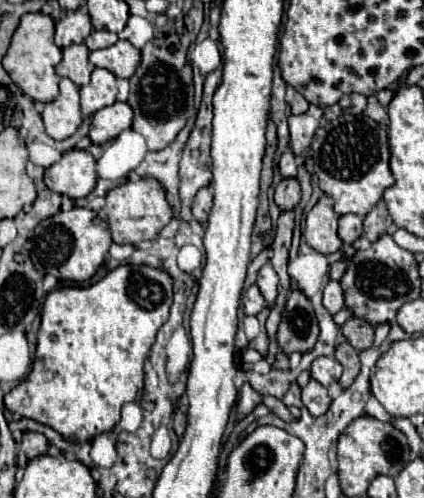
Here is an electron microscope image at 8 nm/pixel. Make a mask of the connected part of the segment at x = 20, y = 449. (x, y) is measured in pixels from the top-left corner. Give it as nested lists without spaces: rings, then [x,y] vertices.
[[[25,432],[21,442],[17,444],[17,464],[21,468],[25,468],[29,460],[45,454],[47,448],[49,448],[49,442],[47,442],[47,438],[43,434],[39,434],[39,432]]]

